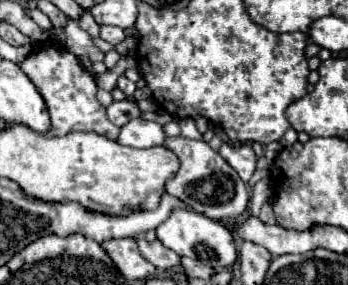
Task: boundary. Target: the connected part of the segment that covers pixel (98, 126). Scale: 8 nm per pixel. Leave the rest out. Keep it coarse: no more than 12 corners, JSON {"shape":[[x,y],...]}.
{"shape":[[39,44],[19,68],[47,104],[45,136],[119,128],[75,54]]}

